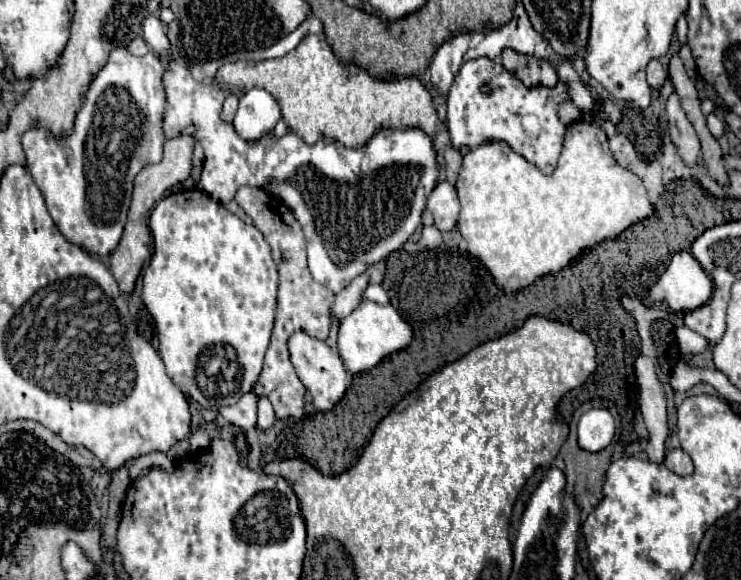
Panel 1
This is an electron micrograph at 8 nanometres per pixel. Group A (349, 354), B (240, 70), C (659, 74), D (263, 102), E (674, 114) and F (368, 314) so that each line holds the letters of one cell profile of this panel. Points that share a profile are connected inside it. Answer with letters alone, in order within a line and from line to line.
A F
B
C
D
E

